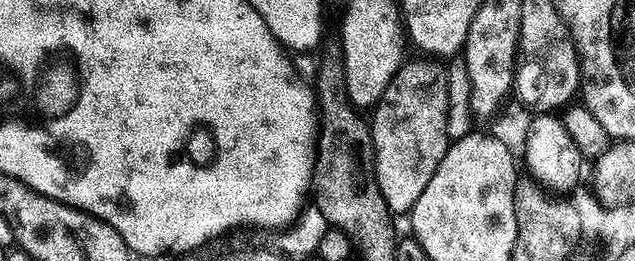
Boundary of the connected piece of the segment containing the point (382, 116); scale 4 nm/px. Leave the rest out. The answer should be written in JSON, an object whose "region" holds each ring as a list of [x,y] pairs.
{"region":[[[408,59],[399,67],[369,116],[377,186],[393,214],[410,213],[425,186],[429,186],[429,178],[437,174],[437,166],[441,166],[441,158],[445,158],[449,143],[448,69],[442,68],[438,59],[419,59],[423,60]]]}

